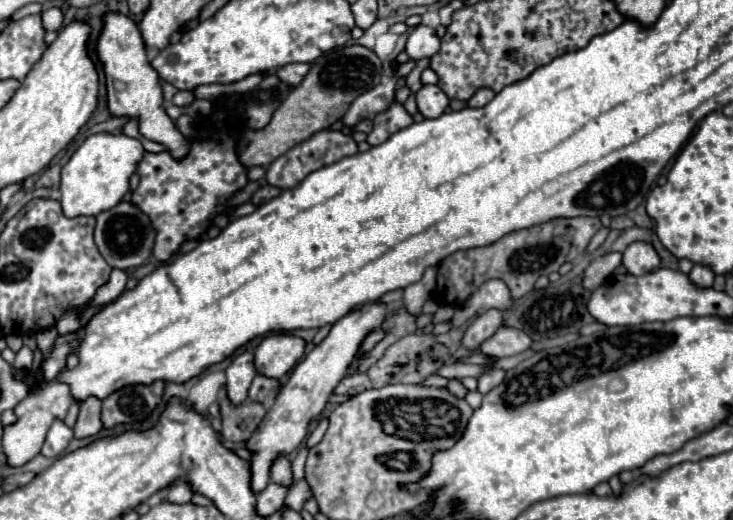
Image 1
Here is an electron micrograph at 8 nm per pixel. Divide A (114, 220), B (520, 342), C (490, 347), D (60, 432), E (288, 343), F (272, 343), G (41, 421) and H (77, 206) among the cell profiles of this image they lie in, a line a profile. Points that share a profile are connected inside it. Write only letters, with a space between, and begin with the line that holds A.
A
B C
D
E F
G
H

